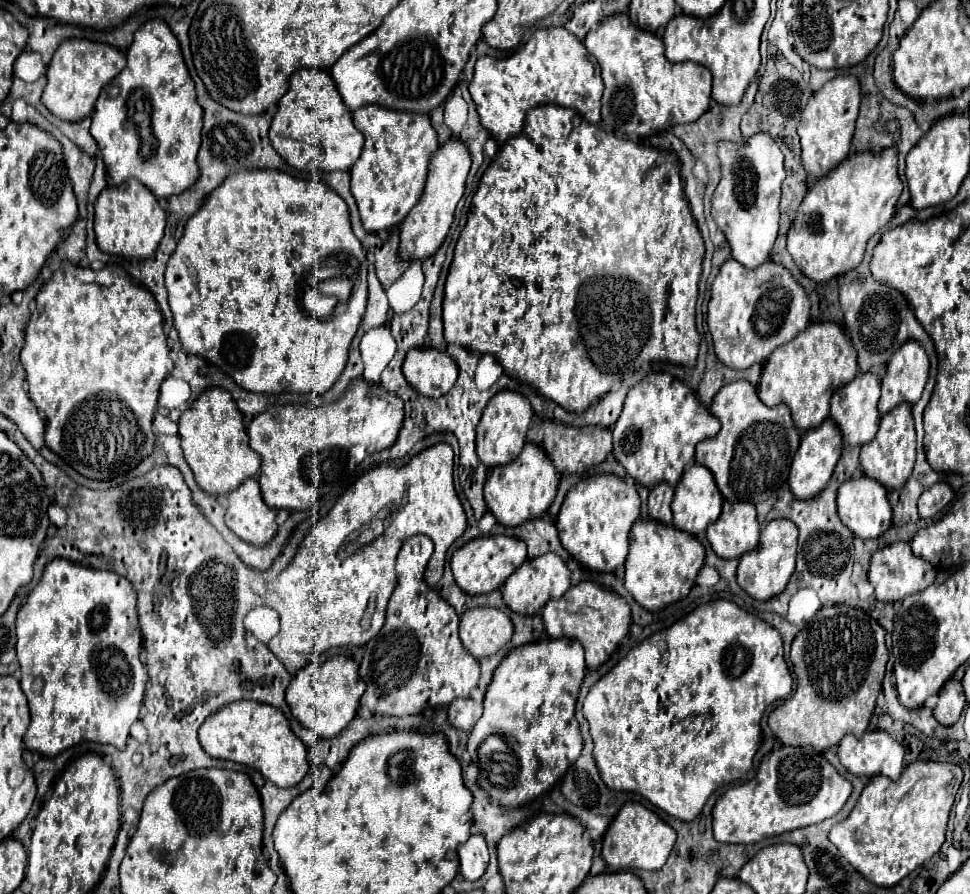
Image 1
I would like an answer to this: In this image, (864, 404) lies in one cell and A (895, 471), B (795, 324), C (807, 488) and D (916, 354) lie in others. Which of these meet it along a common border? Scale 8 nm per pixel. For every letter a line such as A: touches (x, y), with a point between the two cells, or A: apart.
A: touches (875, 433)
B: apart
C: touches (838, 428)
D: touches (879, 399)

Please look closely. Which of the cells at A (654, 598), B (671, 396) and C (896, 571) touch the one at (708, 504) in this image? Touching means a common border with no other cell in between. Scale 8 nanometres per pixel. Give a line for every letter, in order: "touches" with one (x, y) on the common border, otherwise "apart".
A: touches (684, 530)
B: touches (683, 473)
C: apart

